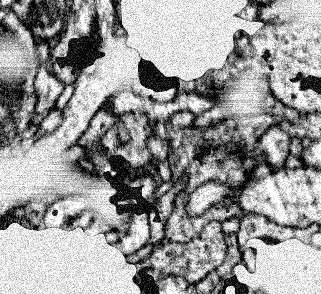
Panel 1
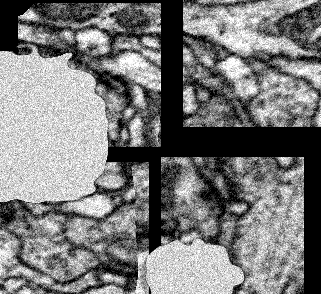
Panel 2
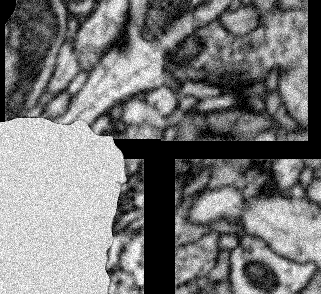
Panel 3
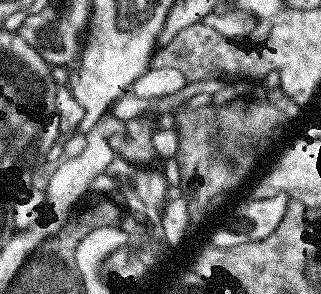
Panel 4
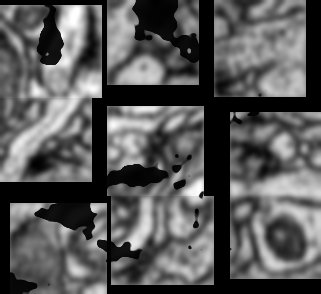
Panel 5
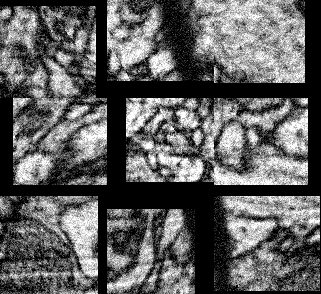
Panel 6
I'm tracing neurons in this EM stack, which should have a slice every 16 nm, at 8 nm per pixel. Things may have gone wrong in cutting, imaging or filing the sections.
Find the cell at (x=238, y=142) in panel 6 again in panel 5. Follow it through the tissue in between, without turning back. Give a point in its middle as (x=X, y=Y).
(x=284, y=146)

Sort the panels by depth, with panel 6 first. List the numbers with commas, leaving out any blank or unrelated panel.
6, 2, 4, 1, 3, 5

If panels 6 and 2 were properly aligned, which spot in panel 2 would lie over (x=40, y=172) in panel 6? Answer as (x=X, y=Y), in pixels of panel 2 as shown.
(x=93, y=51)

